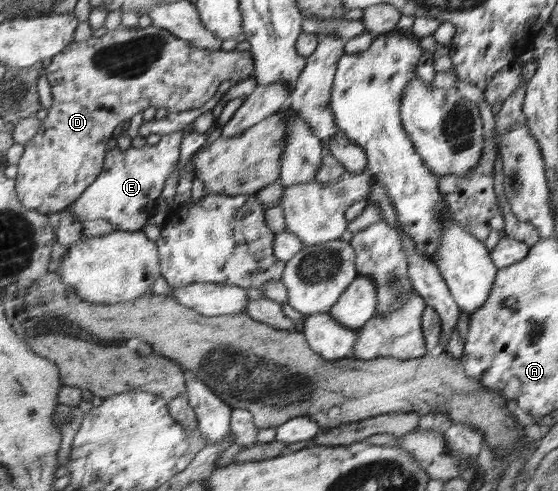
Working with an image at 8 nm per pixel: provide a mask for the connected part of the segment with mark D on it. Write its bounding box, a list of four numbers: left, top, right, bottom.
[16,25,255,218]

